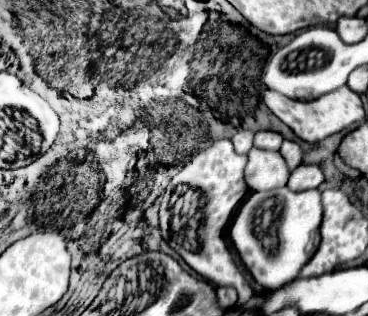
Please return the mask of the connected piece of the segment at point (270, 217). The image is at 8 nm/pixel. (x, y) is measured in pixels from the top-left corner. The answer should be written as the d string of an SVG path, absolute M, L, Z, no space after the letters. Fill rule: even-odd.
M284 186L268 192L252 192L234 216L230 238L234 248L238 250L240 260L254 276L254 280L266 290L278 290L278 286L292 282L298 276L300 268L314 256L320 244L320 220L320 190L294 192ZM256 228L276 228L276 250L266 248L266 244L262 242L262 236L266 234L258 236L254 232Z

